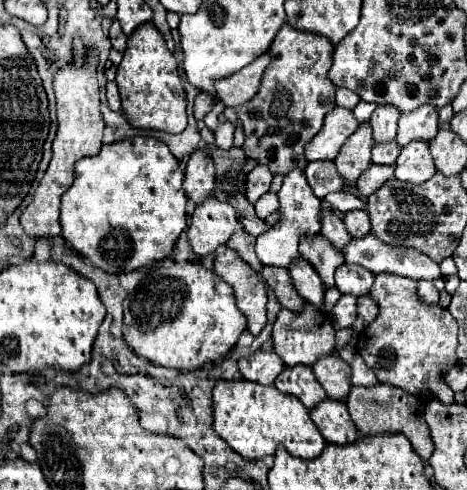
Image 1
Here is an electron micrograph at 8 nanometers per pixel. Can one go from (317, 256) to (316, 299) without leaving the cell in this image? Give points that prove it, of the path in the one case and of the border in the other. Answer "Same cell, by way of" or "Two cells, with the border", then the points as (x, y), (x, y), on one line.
Two cells, with the border (300, 256), (307, 259), (315, 268), (325, 292)

